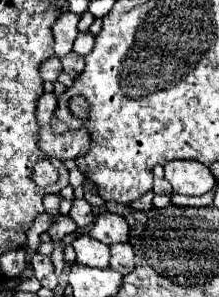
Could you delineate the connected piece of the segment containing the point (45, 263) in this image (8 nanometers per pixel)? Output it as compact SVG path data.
M33 255L31 257L31 263L33 263L33 271L35 271L35 277L41 281L43 277L51 275L53 273L53 263L51 263L51 257L45 257L45 255Z

